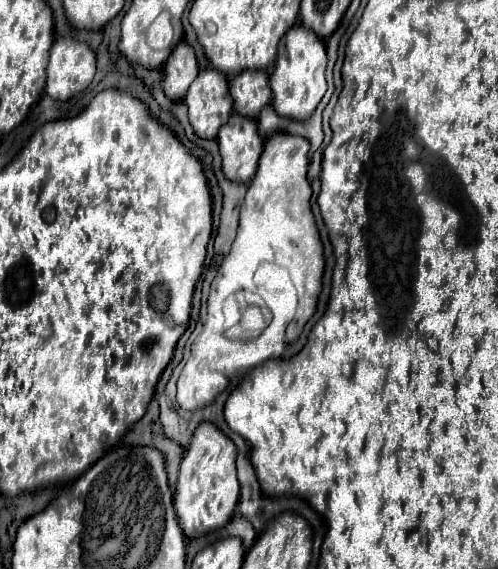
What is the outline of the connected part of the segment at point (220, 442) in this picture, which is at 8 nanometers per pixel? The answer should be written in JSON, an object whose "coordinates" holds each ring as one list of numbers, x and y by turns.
{"coordinates":[[200,423,188,449,184,451,174,495,176,515,184,535,188,539,196,539,224,527,232,519,232,513,238,505,238,489,236,445,214,423]]}

